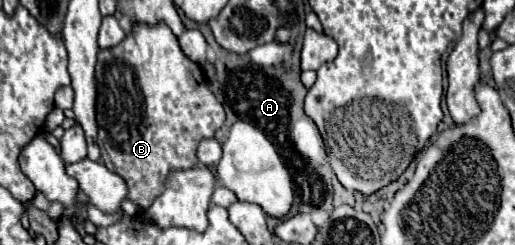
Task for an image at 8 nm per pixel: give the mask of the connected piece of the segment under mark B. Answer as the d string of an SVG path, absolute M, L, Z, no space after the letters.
M136 22L126 38L116 44L116 48L100 50L96 62L96 88L96 122L102 162L108 170L126 180L128 198L142 210L146 210L152 200L164 192L164 180L172 170L188 170L198 166L196 148L200 140L212 138L224 124L224 108L210 92L204 70L184 56L178 46L178 38L164 22L154 26Z

